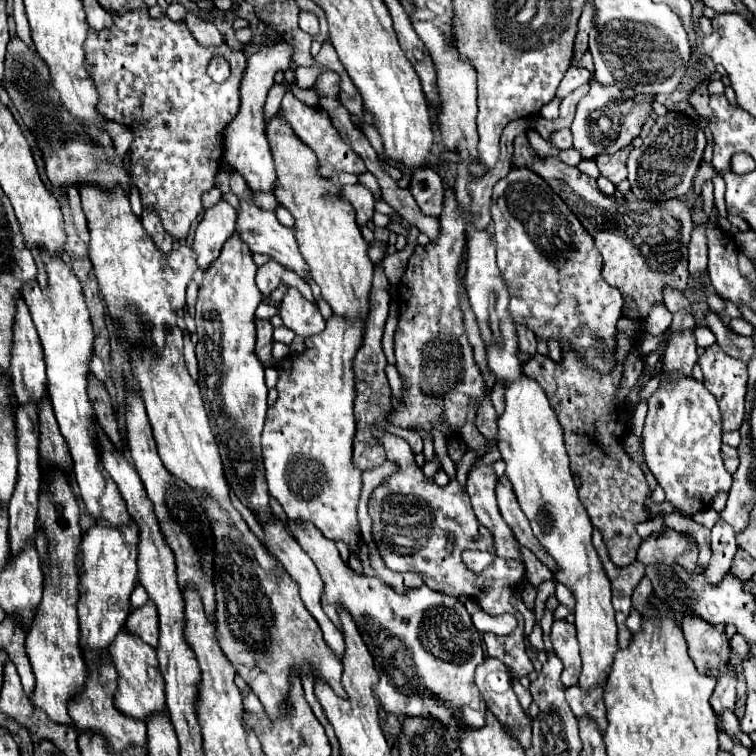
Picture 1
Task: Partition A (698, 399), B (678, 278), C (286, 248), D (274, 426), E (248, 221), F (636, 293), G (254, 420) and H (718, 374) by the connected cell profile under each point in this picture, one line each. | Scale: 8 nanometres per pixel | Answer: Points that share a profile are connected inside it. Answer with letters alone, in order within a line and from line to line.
A
B F
C E
D
G
H

